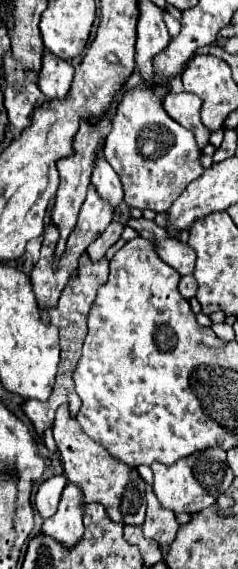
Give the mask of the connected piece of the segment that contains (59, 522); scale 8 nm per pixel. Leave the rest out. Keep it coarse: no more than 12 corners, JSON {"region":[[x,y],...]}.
{"region":[[67,484],[59,510],[43,520],[43,534],[73,548],[83,538],[77,486]]}

